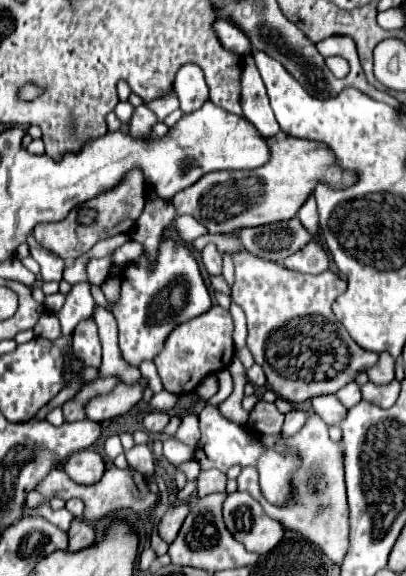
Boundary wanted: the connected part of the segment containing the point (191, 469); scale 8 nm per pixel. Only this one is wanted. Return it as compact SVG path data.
M189 460L189 462L185 462L185 464L179 464L177 466L177 470L179 472L183 472L185 476L187 476L187 480L197 480L197 476L199 476L199 466L197 466L197 462L193 462L193 460Z

